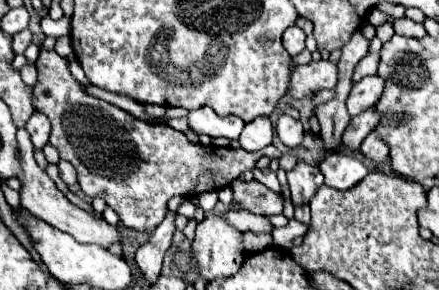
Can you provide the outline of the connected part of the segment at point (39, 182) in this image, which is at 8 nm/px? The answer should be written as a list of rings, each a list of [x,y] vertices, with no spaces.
[[[19,128],[17,130],[17,144],[19,144],[19,162],[21,162],[21,174],[17,176],[17,180],[21,182],[21,188],[19,188],[19,194],[21,194],[21,206],[27,208],[33,216],[37,218],[43,218],[47,224],[75,236],[79,242],[85,242],[85,244],[99,244],[103,248],[107,248],[109,244],[113,242],[119,242],[121,244],[121,236],[117,232],[115,226],[107,224],[105,220],[95,220],[89,212],[83,212],[79,210],[77,206],[73,206],[65,196],[63,192],[59,192],[59,188],[55,186],[55,182],[37,166],[35,158],[33,158],[33,144],[31,144],[31,138],[27,138],[27,130],[25,128]]]

